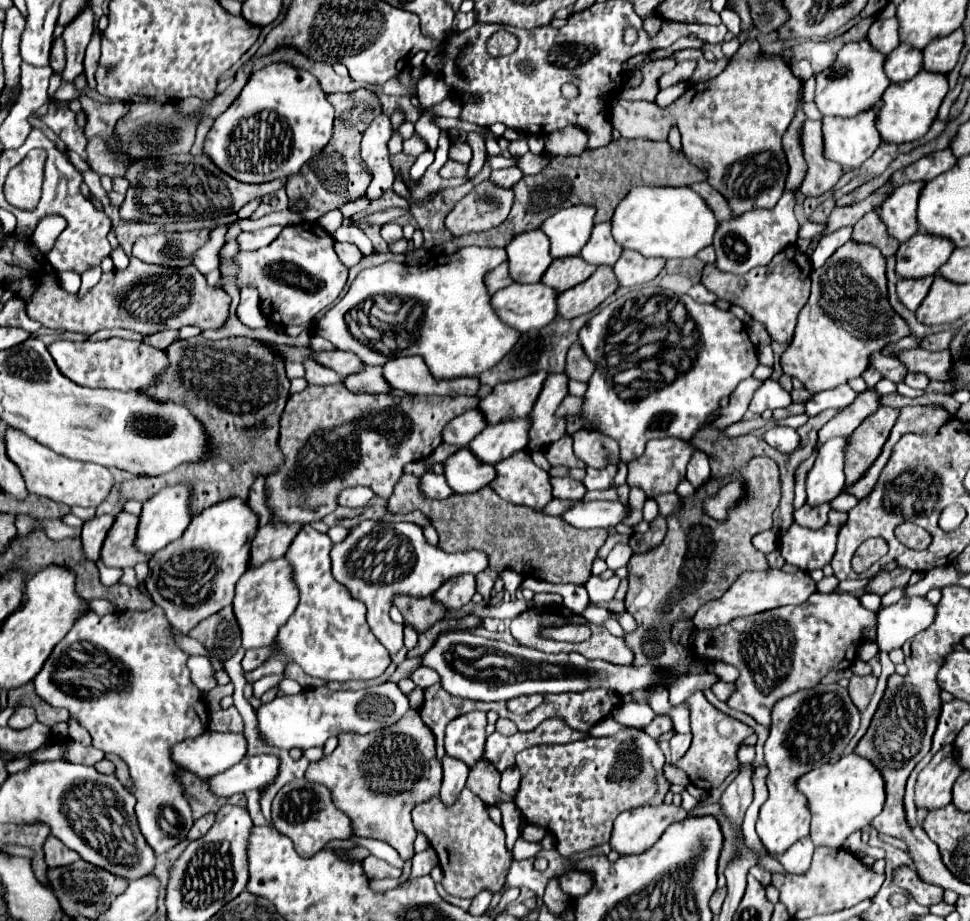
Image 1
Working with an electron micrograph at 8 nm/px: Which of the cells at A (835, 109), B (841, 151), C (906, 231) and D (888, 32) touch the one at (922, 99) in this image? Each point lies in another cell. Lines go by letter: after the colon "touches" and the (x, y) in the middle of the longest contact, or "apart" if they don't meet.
A: touches (884, 92)
B: touches (876, 120)
C: apart
D: apart

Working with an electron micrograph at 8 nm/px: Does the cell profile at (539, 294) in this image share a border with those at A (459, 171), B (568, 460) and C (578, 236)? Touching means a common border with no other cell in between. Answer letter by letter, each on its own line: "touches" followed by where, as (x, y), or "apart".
A: apart
B: apart
C: apart

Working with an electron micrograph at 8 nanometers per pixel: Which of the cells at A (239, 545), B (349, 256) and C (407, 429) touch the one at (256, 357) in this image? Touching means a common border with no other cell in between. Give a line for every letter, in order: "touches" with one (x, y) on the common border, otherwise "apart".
A: touches (221, 501)
B: apart
C: touches (278, 439)

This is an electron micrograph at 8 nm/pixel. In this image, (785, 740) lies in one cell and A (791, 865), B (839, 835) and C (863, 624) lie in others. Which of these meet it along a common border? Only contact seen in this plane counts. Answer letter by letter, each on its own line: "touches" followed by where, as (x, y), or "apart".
A: touches (792, 844)
B: touches (805, 795)
C: touches (785, 697)

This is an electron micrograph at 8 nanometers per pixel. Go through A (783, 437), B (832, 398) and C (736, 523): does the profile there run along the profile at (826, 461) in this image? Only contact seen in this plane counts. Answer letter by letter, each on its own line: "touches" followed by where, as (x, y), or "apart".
A: apart
B: apart
C: apart

